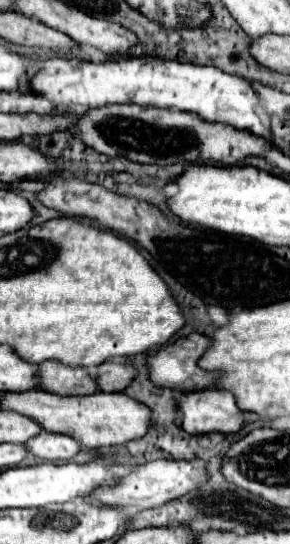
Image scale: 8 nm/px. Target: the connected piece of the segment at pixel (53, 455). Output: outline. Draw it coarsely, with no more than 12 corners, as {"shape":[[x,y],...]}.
{"shape":[[40,432],[26,442],[44,462],[70,460],[80,444],[64,434]]}

